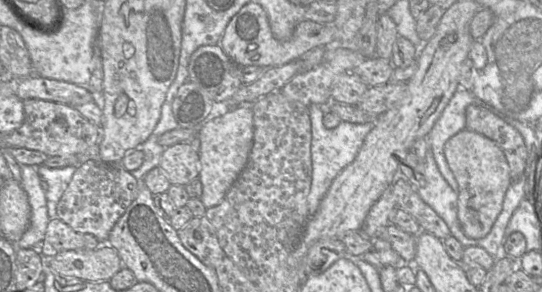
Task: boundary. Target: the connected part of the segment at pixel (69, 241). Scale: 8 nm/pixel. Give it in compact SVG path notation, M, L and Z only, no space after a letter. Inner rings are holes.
M59 218L50 220L39 252L45 258L53 258L70 250L95 250L103 243L92 234L75 232Z

